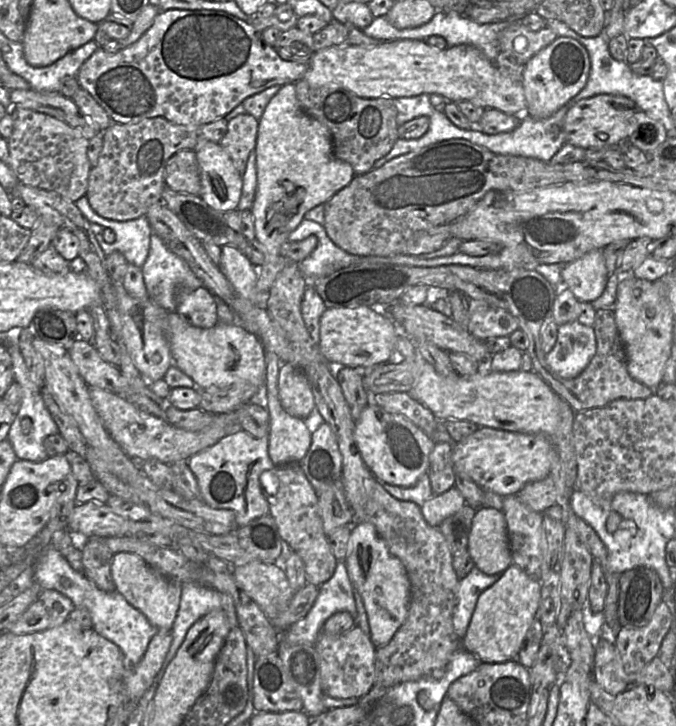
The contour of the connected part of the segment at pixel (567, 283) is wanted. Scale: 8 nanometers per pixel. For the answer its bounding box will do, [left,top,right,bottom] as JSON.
[562,249,607,302]

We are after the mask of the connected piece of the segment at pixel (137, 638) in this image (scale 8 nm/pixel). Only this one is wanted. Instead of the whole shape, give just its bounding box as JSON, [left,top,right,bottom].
[34,544,157,666]

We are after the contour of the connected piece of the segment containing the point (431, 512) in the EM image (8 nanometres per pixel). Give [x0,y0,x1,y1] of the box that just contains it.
[421,487,465,527]

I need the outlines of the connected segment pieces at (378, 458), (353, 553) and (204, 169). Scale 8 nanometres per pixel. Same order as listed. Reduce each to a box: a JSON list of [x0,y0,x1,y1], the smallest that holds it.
[[354,404,435,486],[347,522,410,648],[195,142,242,211]]

